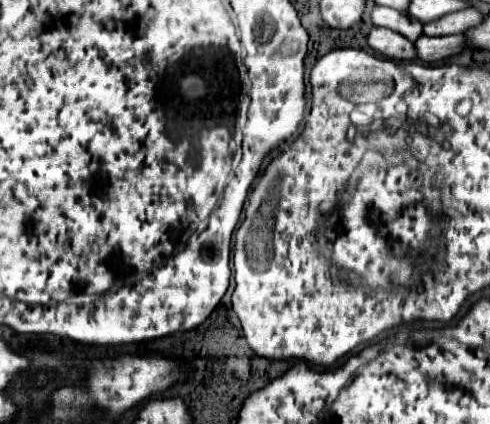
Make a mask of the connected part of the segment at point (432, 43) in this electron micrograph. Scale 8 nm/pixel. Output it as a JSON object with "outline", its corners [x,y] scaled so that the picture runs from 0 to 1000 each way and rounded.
{"outline":[[[939,80],[898,85],[898,90],[857,85],[849,99],[849,118],[853,118],[853,137],[865,146],[898,146],[898,142],[910,142],[918,132],[951,123],[951,113],[943,113]]]}

